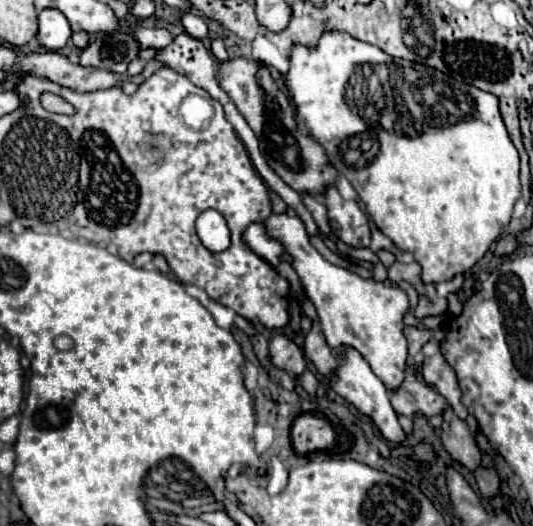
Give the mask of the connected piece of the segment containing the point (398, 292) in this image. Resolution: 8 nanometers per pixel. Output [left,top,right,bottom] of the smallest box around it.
[265,213,409,391]

